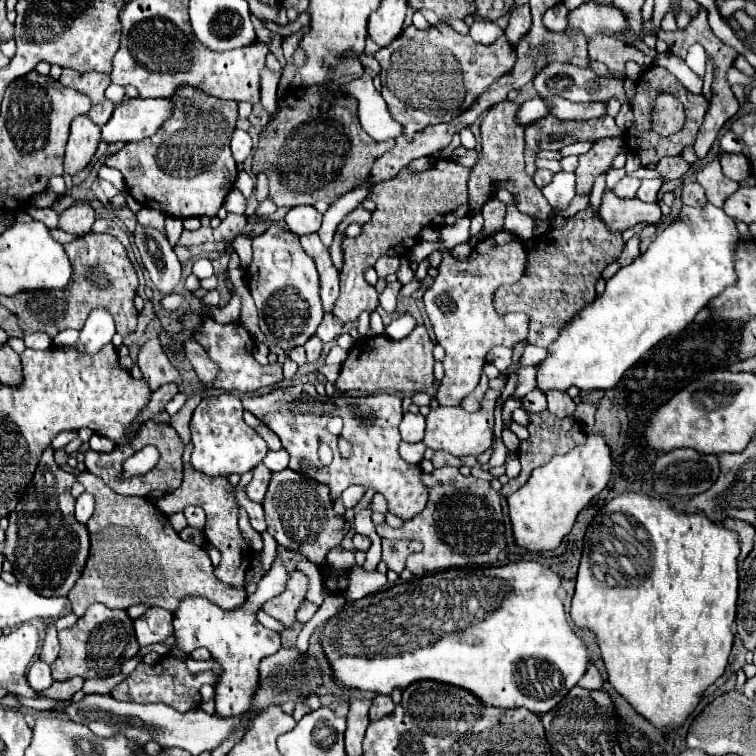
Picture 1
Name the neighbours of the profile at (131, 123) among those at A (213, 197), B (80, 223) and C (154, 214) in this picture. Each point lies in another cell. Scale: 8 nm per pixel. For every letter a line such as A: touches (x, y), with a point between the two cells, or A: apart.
A: touches (159, 127)
B: apart
C: apart

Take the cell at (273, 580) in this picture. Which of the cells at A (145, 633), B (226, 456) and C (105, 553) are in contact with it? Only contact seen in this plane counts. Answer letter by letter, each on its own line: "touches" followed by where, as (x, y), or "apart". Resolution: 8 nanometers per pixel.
A: touches (172, 624)
B: apart
C: touches (218, 604)

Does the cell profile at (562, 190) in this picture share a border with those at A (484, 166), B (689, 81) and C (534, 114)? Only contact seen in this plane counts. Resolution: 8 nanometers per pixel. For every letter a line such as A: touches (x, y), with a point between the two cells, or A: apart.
A: touches (545, 199)
B: apart
C: apart

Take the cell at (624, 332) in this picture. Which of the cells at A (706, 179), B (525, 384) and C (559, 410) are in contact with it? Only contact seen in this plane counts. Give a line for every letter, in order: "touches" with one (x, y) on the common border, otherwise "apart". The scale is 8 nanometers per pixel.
A: touches (715, 205)
B: touches (534, 376)
C: touches (555, 390)

